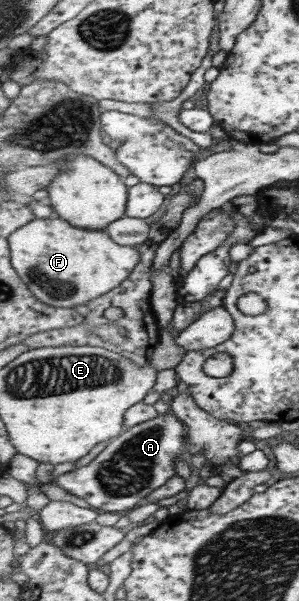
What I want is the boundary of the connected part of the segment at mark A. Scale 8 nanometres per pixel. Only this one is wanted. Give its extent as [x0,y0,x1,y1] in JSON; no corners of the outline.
[56,413,192,510]

